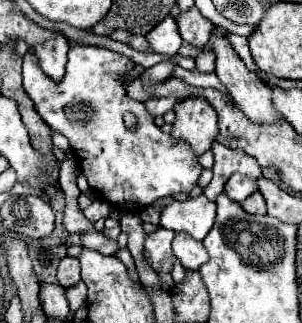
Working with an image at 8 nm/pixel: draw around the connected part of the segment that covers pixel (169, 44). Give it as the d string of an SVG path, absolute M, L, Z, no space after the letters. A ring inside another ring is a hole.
M167 16L163 22L159 22L149 34L147 34L147 42L153 48L153 52L157 54L167 54L167 56L175 56L177 50L181 48L181 36L177 30L177 24L171 16Z

